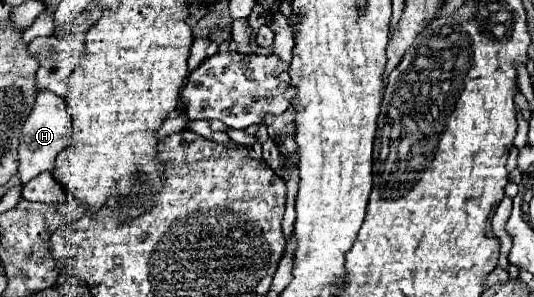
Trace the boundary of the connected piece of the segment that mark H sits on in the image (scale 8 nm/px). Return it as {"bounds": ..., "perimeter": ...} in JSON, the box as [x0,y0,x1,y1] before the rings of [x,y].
{"bounds":[19,90,73,184],"perimeter":[[[39,90],[35,106],[21,130],[21,144],[19,144],[19,180],[21,184],[27,184],[41,172],[53,172],[55,158],[73,142],[71,128],[73,126],[71,126],[69,104],[61,96],[49,90]]]}

